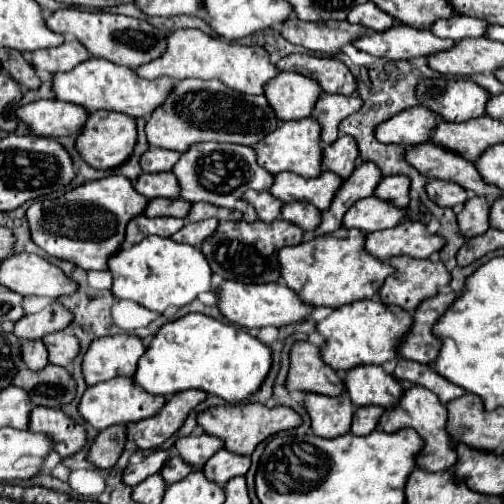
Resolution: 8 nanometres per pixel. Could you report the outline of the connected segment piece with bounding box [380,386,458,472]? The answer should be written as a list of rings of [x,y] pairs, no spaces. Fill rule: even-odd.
[[[412,386],[404,392],[404,398],[400,402],[400,406],[396,406],[396,410],[386,410],[384,418],[380,418],[380,430],[382,432],[398,432],[402,428],[414,428],[426,442],[424,448],[424,458],[420,458],[420,468],[428,470],[428,472],[444,472],[456,466],[456,442],[450,438],[448,430],[446,430],[446,406],[438,400],[438,396],[426,388],[420,386]]]

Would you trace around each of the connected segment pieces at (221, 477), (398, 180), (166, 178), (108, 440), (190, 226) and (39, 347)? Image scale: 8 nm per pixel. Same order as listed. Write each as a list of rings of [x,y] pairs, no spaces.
[[[220,450],[206,462],[204,476],[220,486],[226,486],[230,478],[244,476],[250,470],[250,466],[252,466],[250,456],[240,456],[228,450]]]
[[[396,174],[396,176],[386,176],[382,178],[380,186],[376,188],[376,196],[380,196],[380,200],[386,200],[386,202],[392,202],[400,208],[406,208],[408,202],[410,202],[410,180],[402,174]]]
[[[172,172],[142,174],[136,180],[136,190],[146,198],[180,198],[180,184]]]
[[[126,424],[112,426],[112,428],[100,432],[98,438],[94,440],[94,444],[90,446],[88,460],[96,468],[112,468],[118,462],[120,454],[124,452],[124,446],[128,442],[126,432],[128,432]]]
[[[208,218],[202,222],[188,222],[182,230],[178,230],[178,234],[172,236],[172,240],[182,242],[182,244],[192,244],[198,248],[208,236],[216,232],[216,226],[218,226],[216,218]]]
[[[32,340],[32,342],[24,342],[24,362],[30,370],[42,370],[44,366],[48,366],[48,350],[44,346],[42,340]]]

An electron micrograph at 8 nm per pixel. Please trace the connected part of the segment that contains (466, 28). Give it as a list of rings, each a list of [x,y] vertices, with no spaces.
[[[452,16],[442,18],[432,24],[432,34],[440,38],[450,38],[454,42],[464,38],[480,38],[486,34],[488,22],[480,22],[480,18],[468,18],[468,16]]]

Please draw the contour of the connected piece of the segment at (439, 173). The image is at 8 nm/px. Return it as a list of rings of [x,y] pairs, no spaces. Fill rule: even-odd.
[[[420,144],[414,148],[406,148],[406,160],[420,170],[426,178],[440,178],[460,184],[466,190],[472,190],[476,196],[494,196],[500,198],[502,192],[496,186],[488,186],[474,162],[454,154],[452,150],[444,150],[436,144]]]

